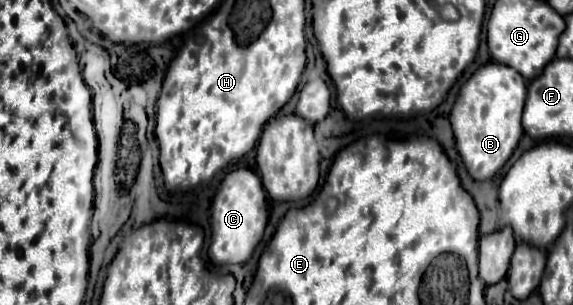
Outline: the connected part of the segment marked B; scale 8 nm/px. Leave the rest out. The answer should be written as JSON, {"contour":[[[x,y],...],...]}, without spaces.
{"contour":[[[490,61],[474,71],[462,85],[450,113],[450,123],[458,153],[474,179],[494,177],[510,159],[522,137],[522,107],[526,99],[526,81],[508,65]]]}

